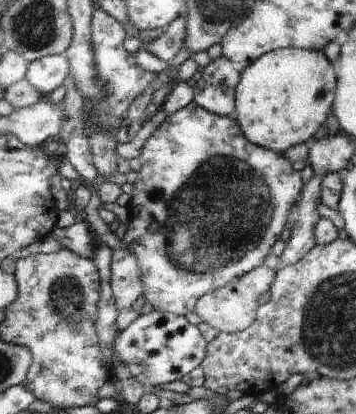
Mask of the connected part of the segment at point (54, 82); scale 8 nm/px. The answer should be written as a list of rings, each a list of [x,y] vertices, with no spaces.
[[[64,54],[46,56],[29,62],[26,79],[32,84],[34,89],[37,89],[46,97],[52,91],[56,91],[58,87],[62,87],[70,73],[71,65]]]

